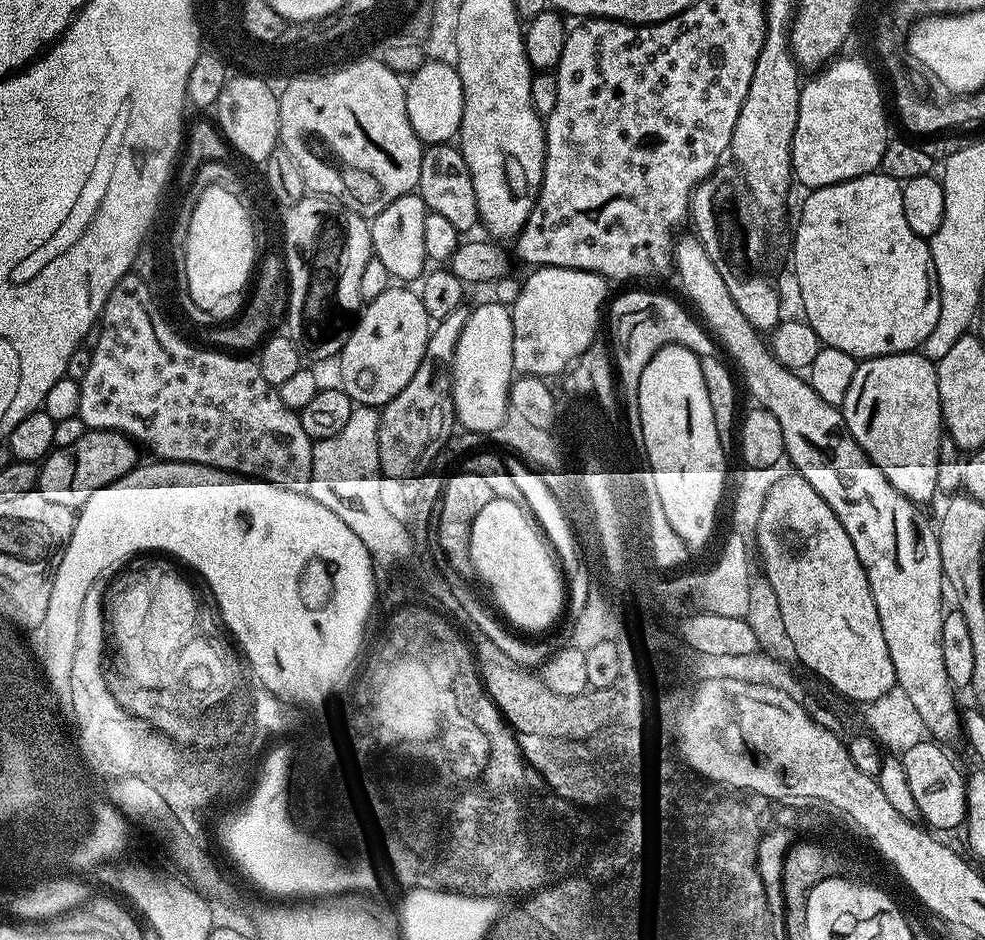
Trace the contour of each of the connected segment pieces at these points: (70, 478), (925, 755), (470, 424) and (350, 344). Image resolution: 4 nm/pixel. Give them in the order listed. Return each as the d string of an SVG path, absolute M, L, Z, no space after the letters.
M87 430L78 442L65 448L55 448L44 457L39 465L40 478L38 490L50 498L50 502L58 502L73 510L88 501L94 490L102 490L115 480L121 480L126 473L137 467L137 445L120 432L93 432Z
M928 738L923 739L902 752L906 779L910 782L911 793L914 794L923 823L932 830L956 828L959 824L961 827L968 811L965 777L962 774L960 776L955 762L944 753L947 751L939 743Z
M488 302L474 307L468 313L466 326L462 326L462 336L452 363L452 410L461 429L470 432L490 434L505 427L510 416L509 388L514 379L512 366L512 314L505 305Z
M393 285L369 301L340 351L342 389L359 407L382 408L414 378L425 356L432 321L426 314L419 293L411 287Z

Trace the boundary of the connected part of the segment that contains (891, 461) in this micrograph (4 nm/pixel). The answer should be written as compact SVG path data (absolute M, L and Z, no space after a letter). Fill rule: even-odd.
M919 351L899 352L889 356L871 356L869 360L860 360L854 370L854 378L850 381L850 390L846 390L846 398L842 405L844 421L850 430L852 439L858 442L858 446L873 460L886 474L890 486L898 490L907 500L913 500L915 504L927 505L927 500L938 492L938 454L940 453L940 441L942 439L942 417L940 414L940 395L938 394L938 378L936 377L936 365L927 356Z

